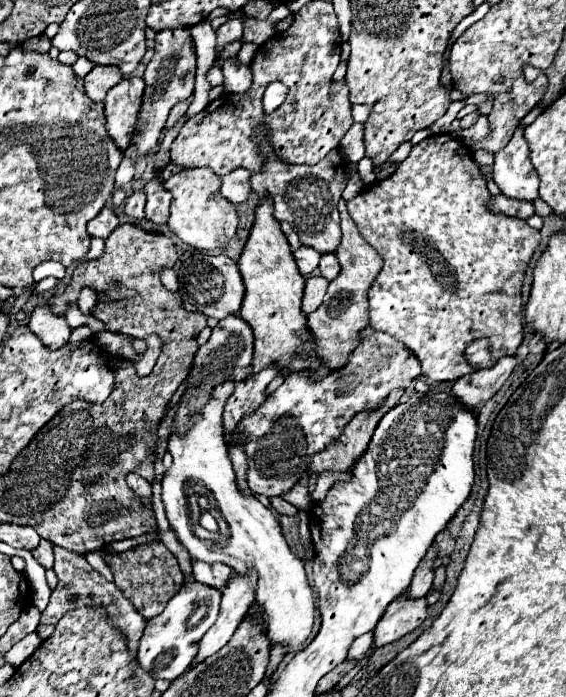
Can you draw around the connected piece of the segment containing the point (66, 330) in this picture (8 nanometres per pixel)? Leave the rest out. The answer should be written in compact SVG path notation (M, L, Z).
M46 301L34 307L28 325L40 337L40 341L46 343L46 347L50 349L62 347L72 333L66 317L54 313Z

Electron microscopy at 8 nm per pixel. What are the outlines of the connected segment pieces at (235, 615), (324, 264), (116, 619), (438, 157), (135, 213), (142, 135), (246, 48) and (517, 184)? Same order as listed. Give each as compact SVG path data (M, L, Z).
M252 567L248 573L234 573L222 591L222 603L220 603L220 617L210 627L210 631L200 639L200 649L194 663L204 661L206 657L220 651L228 639L234 635L236 627L240 625L242 617L246 615L248 607L256 599L256 581L258 571Z
M324 253L324 255L320 257L318 271L320 271L322 277L326 277L328 281L332 281L332 279L338 275L338 271L340 271L340 265L338 265L338 261L336 261L336 255L334 255L334 253Z
M54 547L54 571L58 575L58 585L52 591L48 607L42 611L40 623L42 625L56 625L66 611L78 609L82 605L104 607L108 621L124 635L124 639L128 643L128 653L132 657L136 657L138 655L138 641L140 641L142 631L146 627L146 619L134 609L134 605L122 595L122 591L118 591L118 587L114 583L108 583L96 569L92 569L90 563L84 559L84 555L66 551L62 547Z
M442 133L442 135L430 135L424 141L420 141L418 145L414 145L410 155L402 163L398 163L398 169L388 179L364 187L352 201L348 201L348 211L350 211L352 219L354 219L354 223L358 225L360 235L384 259L382 271L378 273L378 277L374 279L374 283L372 283L372 287L368 291L370 327L376 329L376 331L384 331L384 333L396 337L406 347L410 347L418 355L418 359L422 363L422 375L426 379L430 379L430 381L454 381L454 379L460 379L462 375L474 373L476 369L472 365L468 365L468 361L466 361L466 345L472 343L474 339L486 337L490 341L490 349L492 349L494 361L498 361L504 355L514 355L516 349L524 341L522 283L524 283L524 273L526 273L528 261L530 261L532 253L536 251L536 247L540 245L540 231L532 229L524 219L508 217L508 215L500 215L500 213L490 211L490 199L492 199L492 195L490 195L488 187L486 187L484 169L476 163L476 159L472 157L472 153L468 151L468 147L464 143L460 143L452 135Z
M138 189L130 197L126 197L124 213L138 221L138 219L144 217L144 203L146 203L146 193L144 193L144 189Z
M188 27L158 31L154 43L156 43L154 57L146 65L146 71L144 71L146 89L144 89L144 95L142 95L138 121L136 121L136 127L134 127L134 133L132 133L132 149L138 155L148 155L158 145L170 109L194 91L196 53L192 49L192 35L190 35Z
M244 43L239 53L236 55L237 60L241 64L250 64L254 58L258 46L253 43Z
M518 125L510 143L494 155L494 183L506 197L534 201L538 197L538 173L530 163L530 149L522 129Z

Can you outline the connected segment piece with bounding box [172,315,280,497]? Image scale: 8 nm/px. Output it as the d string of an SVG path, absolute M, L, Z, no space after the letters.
M228 315L226 319L218 321L218 325L212 329L212 337L196 351L194 357L194 365L190 369L190 375L186 379L186 389L180 397L178 409L176 409L176 417L172 421L172 431L176 431L180 437L188 433L188 429L202 417L200 409L210 401L212 391L218 383L224 381L234 381L234 393L228 397L226 407L224 407L224 437L228 443L228 455L236 473L236 483L242 495L246 497L254 497L254 493L250 491L248 483L246 483L246 451L244 451L244 435L236 433L236 427L240 425L240 421L254 413L260 405L264 405L268 393L266 387L268 383L280 375L280 369L276 365L268 365L264 371L254 373L252 369L252 351L254 351L254 335L250 325L238 317L238 315Z

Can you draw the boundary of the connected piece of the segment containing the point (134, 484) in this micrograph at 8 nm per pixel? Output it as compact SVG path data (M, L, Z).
M128 473L126 475L126 483L138 495L142 505L152 509L152 485L146 479L142 479L140 475L136 475L136 473Z

